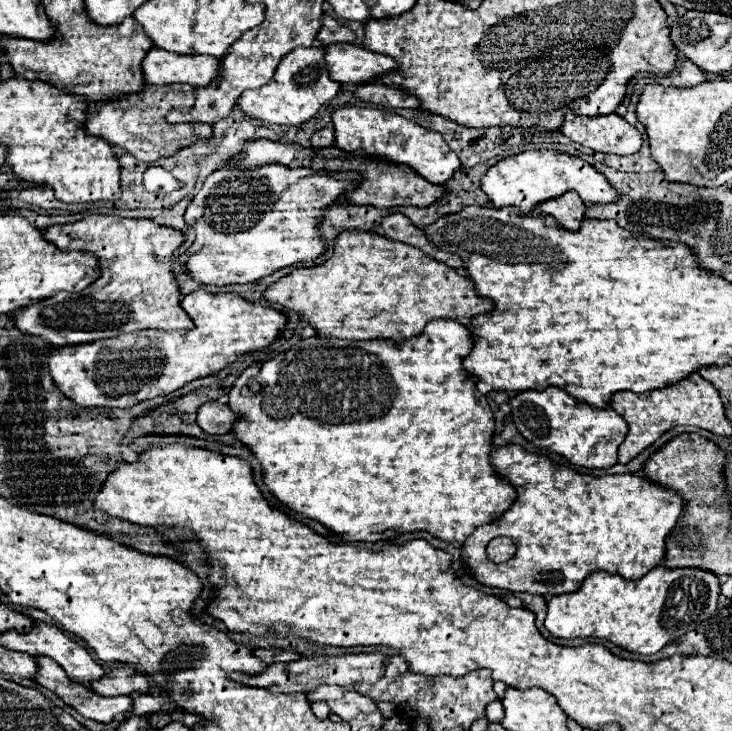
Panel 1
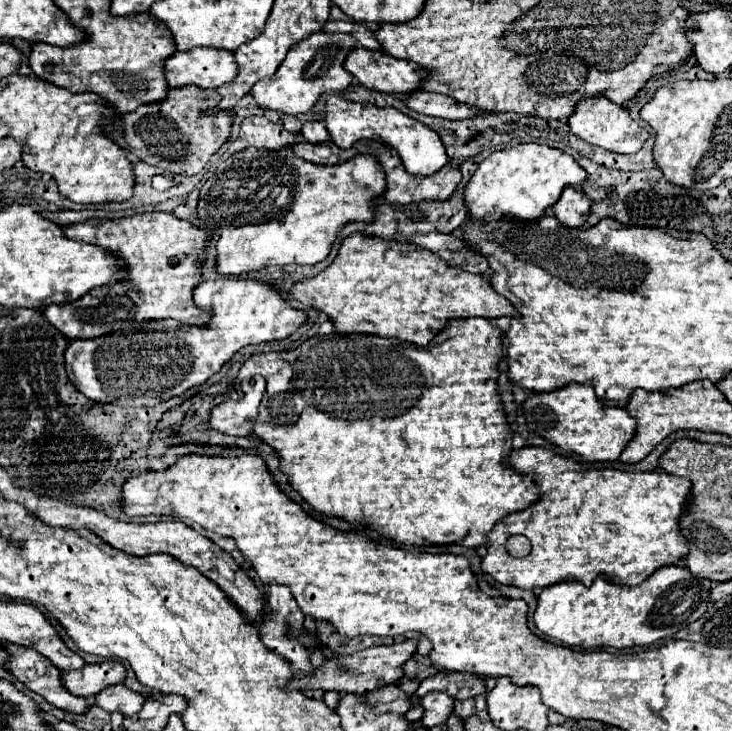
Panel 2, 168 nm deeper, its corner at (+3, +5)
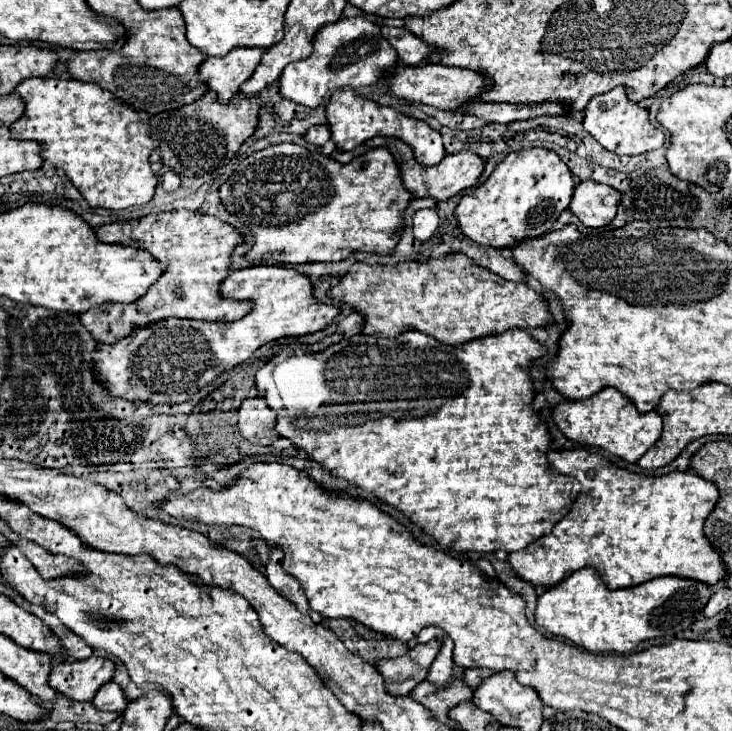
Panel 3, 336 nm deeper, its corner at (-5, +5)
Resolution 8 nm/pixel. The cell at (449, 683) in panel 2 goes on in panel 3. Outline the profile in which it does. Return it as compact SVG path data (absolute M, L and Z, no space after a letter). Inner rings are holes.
M465 669L463 675L465 675L465 681L471 685L471 689L475 689L483 679L487 679L493 671L491 669Z

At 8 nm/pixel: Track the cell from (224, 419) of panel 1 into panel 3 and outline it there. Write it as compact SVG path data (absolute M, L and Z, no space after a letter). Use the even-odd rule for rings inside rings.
M263 397L245 399L239 415L239 431L249 443L257 445L273 445L281 435L275 431L275 417L277 413L267 407Z

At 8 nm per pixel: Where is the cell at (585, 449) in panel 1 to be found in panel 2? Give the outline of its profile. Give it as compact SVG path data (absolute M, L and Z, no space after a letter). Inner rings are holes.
M569 383L549 393L531 393L523 403L523 417L531 433L541 435L543 425L543 437L547 441L565 451L577 453L587 463L617 461L637 427L635 419L625 409L601 405L589 383Z

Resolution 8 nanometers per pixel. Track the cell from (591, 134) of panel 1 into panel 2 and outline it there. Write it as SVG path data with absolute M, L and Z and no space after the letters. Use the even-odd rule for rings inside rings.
M605 97L581 99L581 103L575 105L573 115L569 117L569 127L571 127L571 133L581 137L585 143L591 143L595 147L601 147L613 153L625 153L625 155L637 153L643 147L643 143L649 139L649 133L629 117L627 109L607 101Z

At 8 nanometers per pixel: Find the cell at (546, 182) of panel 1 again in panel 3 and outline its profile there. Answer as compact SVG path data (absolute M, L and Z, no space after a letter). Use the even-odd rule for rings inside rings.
M539 147L509 153L481 187L461 197L455 209L459 231L479 245L513 247L523 239L545 235L569 207L573 189L573 175L557 153Z

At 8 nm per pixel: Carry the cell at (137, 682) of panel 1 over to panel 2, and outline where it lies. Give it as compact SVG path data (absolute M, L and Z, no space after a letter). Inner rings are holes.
M119 661L85 665L79 671L63 673L63 683L77 697L93 697L111 685L125 683L125 667Z

